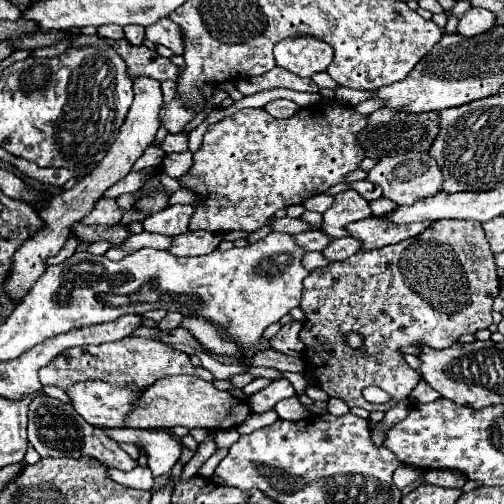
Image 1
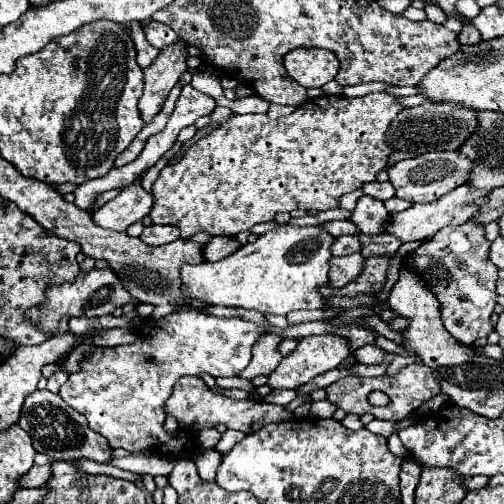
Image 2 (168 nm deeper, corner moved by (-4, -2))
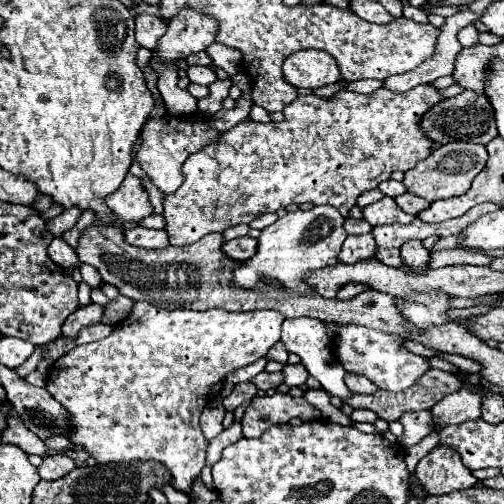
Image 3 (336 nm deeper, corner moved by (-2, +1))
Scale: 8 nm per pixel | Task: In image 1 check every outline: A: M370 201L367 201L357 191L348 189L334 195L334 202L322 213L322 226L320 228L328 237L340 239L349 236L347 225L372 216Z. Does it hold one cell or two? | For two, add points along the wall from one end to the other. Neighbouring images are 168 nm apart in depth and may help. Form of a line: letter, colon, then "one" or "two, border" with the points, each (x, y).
A: one

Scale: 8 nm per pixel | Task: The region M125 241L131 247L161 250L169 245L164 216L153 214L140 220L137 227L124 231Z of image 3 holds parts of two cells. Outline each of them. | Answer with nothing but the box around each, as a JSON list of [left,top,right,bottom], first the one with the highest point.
[[138,214,166,229],[124,226,169,250]]

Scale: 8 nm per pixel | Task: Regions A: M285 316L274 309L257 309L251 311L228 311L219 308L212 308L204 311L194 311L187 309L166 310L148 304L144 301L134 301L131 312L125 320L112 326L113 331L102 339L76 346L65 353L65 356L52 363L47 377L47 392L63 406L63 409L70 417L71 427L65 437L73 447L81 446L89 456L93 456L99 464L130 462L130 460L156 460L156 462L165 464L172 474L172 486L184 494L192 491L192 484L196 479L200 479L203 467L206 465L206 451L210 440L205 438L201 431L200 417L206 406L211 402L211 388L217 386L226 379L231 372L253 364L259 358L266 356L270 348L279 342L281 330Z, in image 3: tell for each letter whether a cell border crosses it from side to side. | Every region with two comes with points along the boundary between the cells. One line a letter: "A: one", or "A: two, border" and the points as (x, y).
A: one

